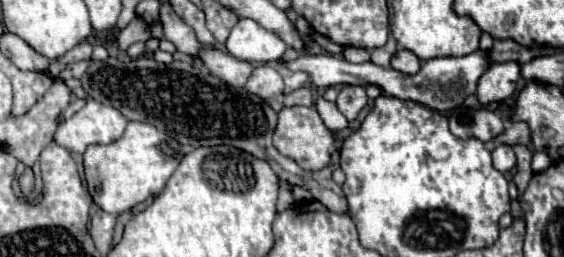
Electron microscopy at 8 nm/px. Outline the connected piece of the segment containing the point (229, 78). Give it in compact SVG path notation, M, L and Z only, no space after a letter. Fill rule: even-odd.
M205 49L201 53L203 65L209 69L211 75L219 77L221 81L229 83L231 87L245 87L249 75L253 75L253 63L239 61L233 55L221 51L221 49Z

